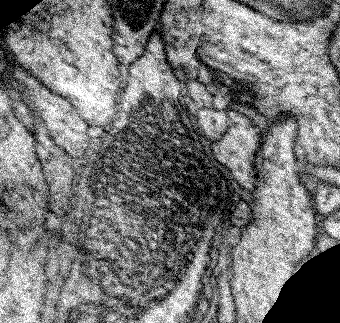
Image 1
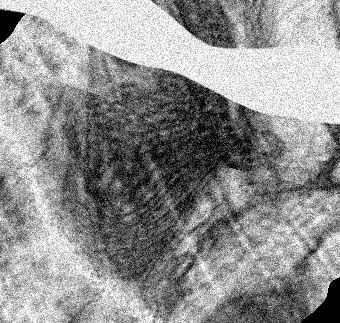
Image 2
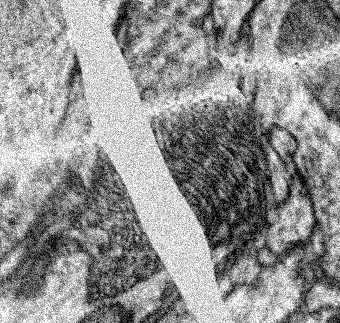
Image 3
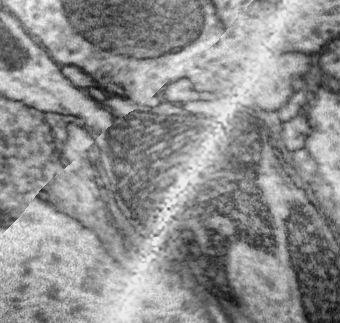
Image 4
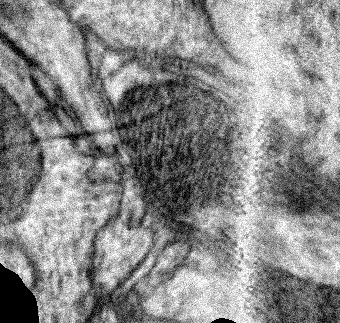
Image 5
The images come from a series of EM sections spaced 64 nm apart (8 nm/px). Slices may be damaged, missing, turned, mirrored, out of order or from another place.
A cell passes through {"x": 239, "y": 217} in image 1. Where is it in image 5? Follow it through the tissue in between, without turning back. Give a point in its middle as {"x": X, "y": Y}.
{"x": 169, "y": 260}

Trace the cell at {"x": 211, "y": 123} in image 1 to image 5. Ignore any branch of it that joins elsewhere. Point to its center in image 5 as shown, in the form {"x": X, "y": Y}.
{"x": 132, "y": 208}

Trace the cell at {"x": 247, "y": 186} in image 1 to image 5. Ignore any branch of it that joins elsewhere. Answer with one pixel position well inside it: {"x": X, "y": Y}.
{"x": 118, "y": 254}

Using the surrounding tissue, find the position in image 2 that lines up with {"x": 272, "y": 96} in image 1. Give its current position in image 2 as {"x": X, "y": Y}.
{"x": 248, "y": 232}

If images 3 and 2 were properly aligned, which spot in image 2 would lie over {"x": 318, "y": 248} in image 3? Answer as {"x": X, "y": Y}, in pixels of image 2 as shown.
{"x": 281, "y": 188}

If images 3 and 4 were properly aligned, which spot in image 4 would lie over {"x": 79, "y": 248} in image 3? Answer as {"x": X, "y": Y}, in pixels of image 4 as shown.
{"x": 223, "y": 255}

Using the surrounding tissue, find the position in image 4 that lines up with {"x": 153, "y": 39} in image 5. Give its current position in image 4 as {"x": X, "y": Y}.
{"x": 46, "y": 170}

